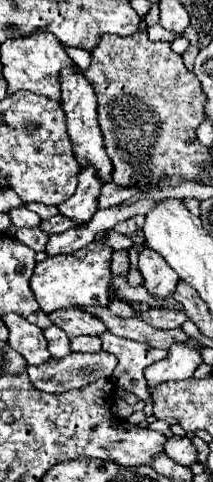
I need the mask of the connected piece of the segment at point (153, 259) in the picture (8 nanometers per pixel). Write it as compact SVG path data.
M152 248L142 250L138 270L142 272L144 288L148 290L148 294L152 298L162 300L162 298L168 298L168 296L174 294L176 284L178 284L178 274Z

